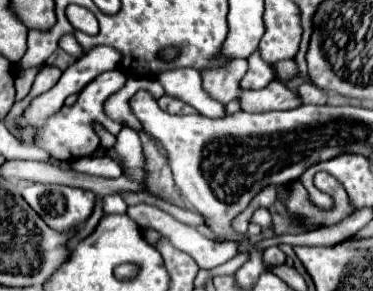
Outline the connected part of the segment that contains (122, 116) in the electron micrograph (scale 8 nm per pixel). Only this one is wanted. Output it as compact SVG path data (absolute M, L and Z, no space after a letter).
M129 78L127 84L113 94L107 102L105 102L105 112L109 118L113 118L115 122L121 125L129 126L138 132L142 129L141 123L133 115L129 100L137 90L149 90L155 98L161 98L161 84L157 80L149 80L149 78Z

